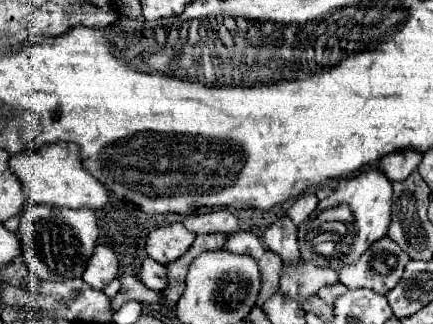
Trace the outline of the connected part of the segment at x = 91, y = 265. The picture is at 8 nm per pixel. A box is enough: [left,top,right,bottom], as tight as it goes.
[83,245,119,291]

